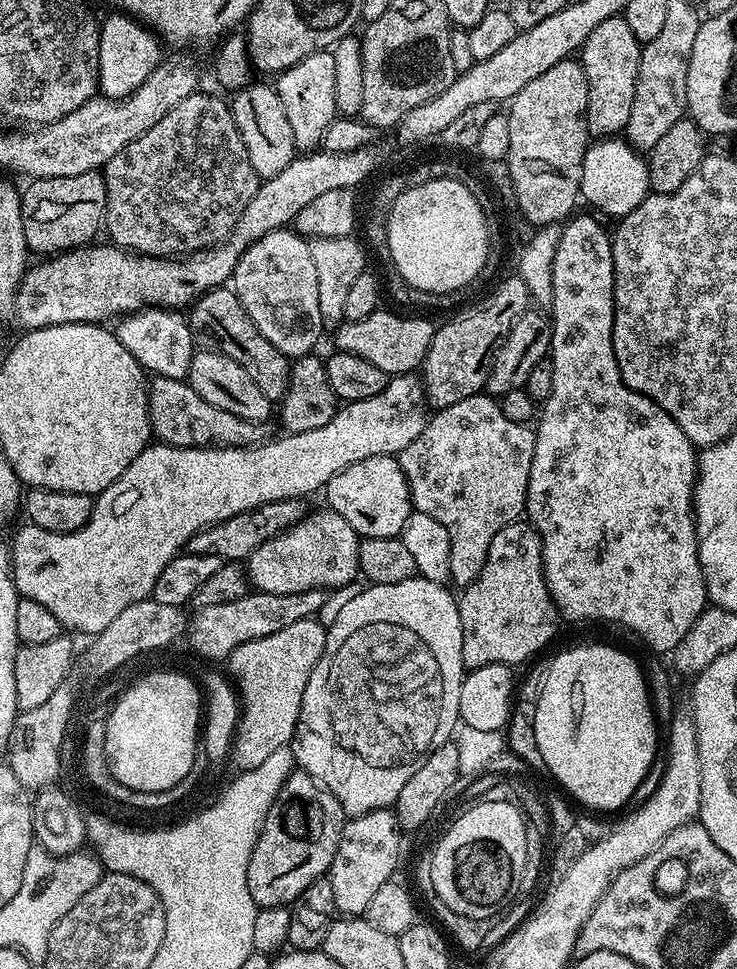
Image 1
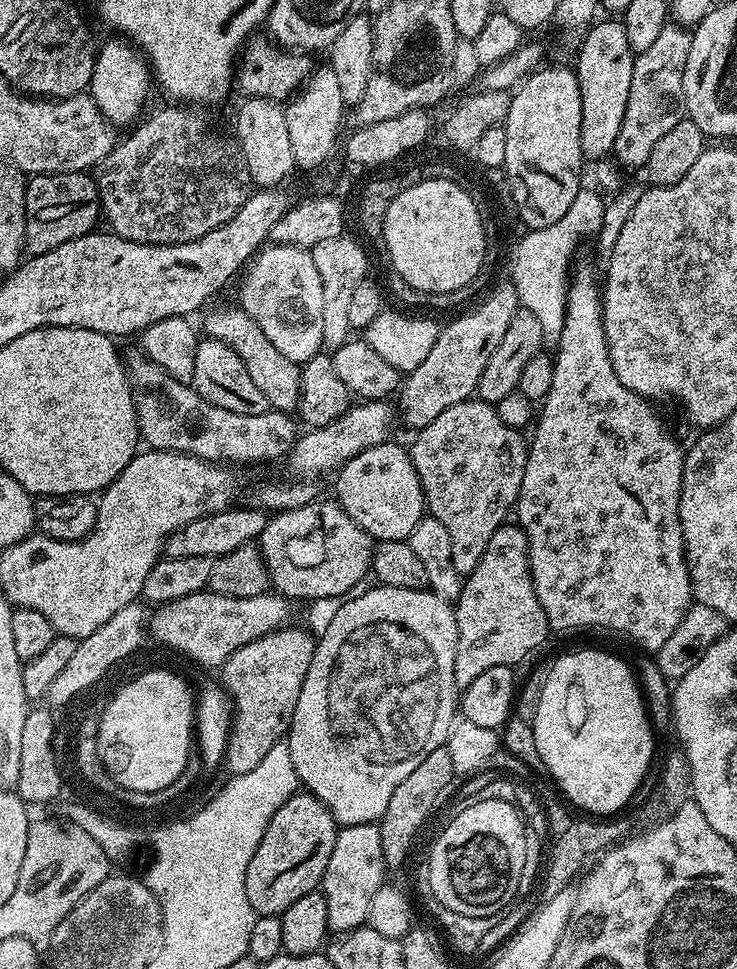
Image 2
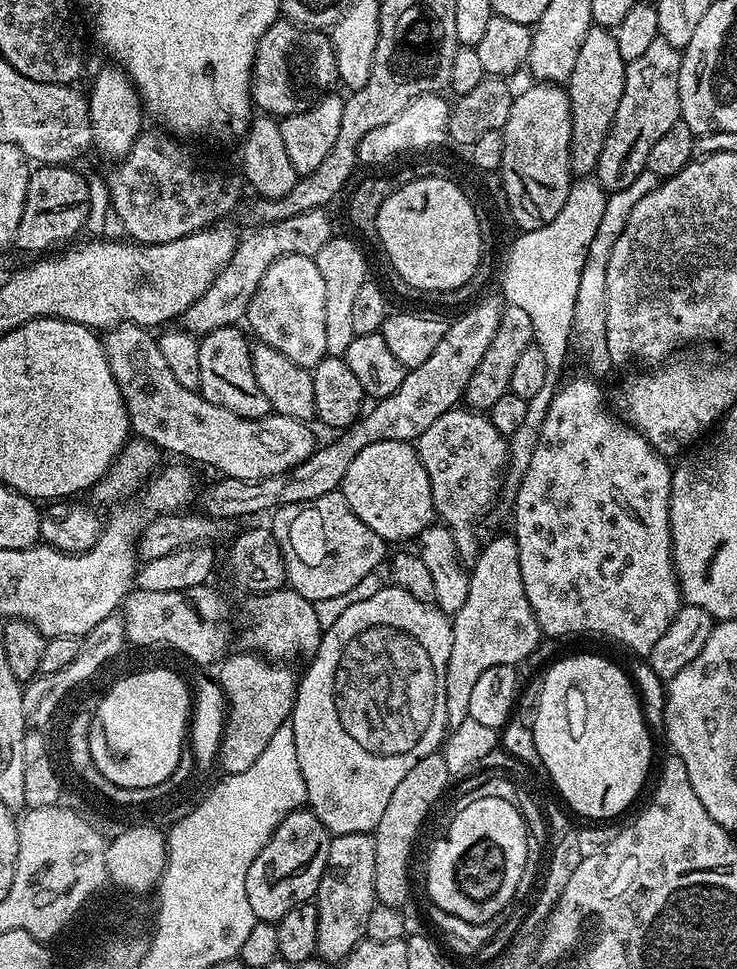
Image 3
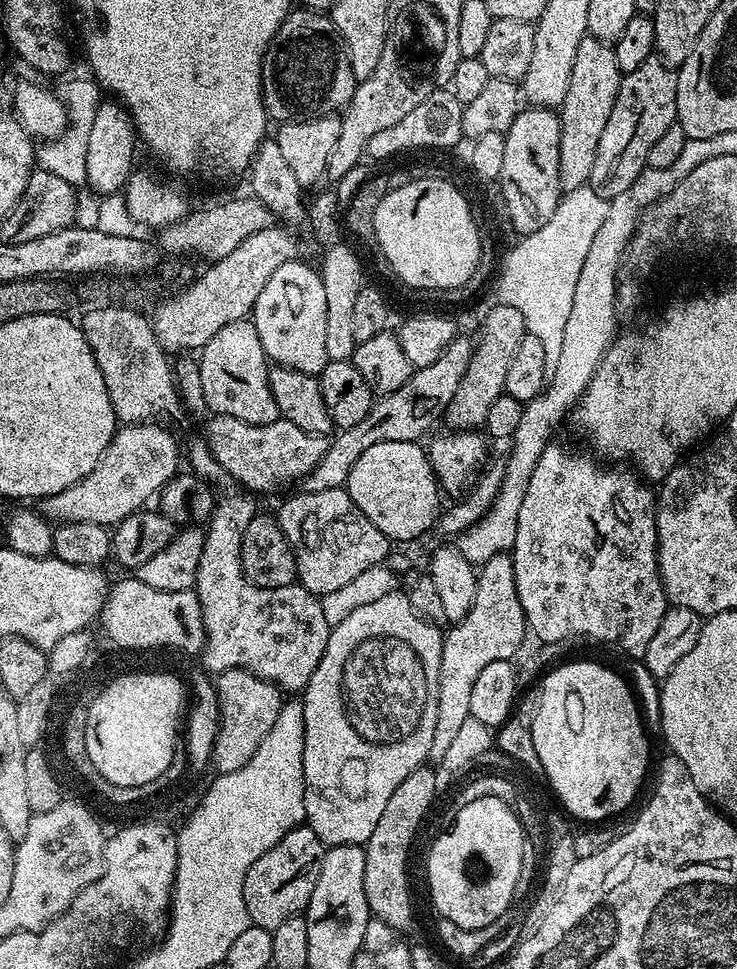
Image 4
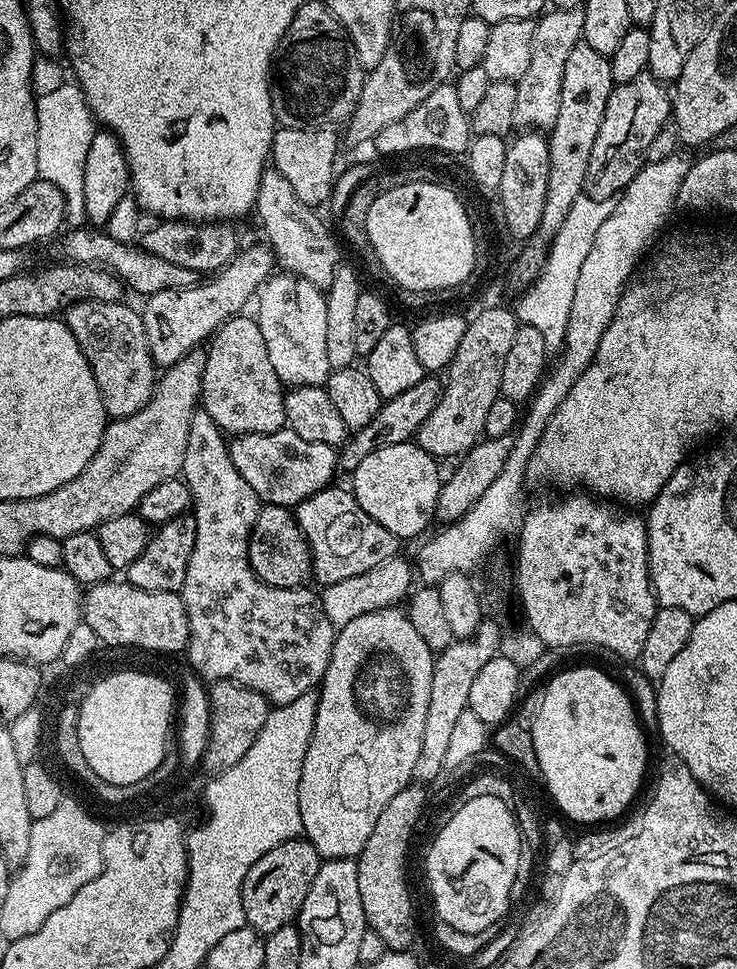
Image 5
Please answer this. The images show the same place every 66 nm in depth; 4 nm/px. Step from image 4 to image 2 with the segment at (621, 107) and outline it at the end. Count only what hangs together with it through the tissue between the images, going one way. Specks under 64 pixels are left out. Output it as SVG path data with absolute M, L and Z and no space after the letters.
M669 22L648 49L635 53L634 74L630 78L630 102L626 102L626 118L622 118L622 130L618 130L618 138L612 147L617 160L615 163L621 169L643 169L658 138L685 120L684 71L691 41L692 32L687 27Z

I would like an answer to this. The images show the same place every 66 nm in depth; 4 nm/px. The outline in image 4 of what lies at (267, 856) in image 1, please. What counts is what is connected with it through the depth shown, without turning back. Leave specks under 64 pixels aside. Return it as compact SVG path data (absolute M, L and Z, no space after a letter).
M301 826L290 830L250 870L244 879L244 898L242 906L248 911L249 921L257 928L269 930L282 926L286 918L299 916L310 902L310 894L314 894L314 882L318 882L318 874L322 870L322 858L326 846L314 834L314 830Z

